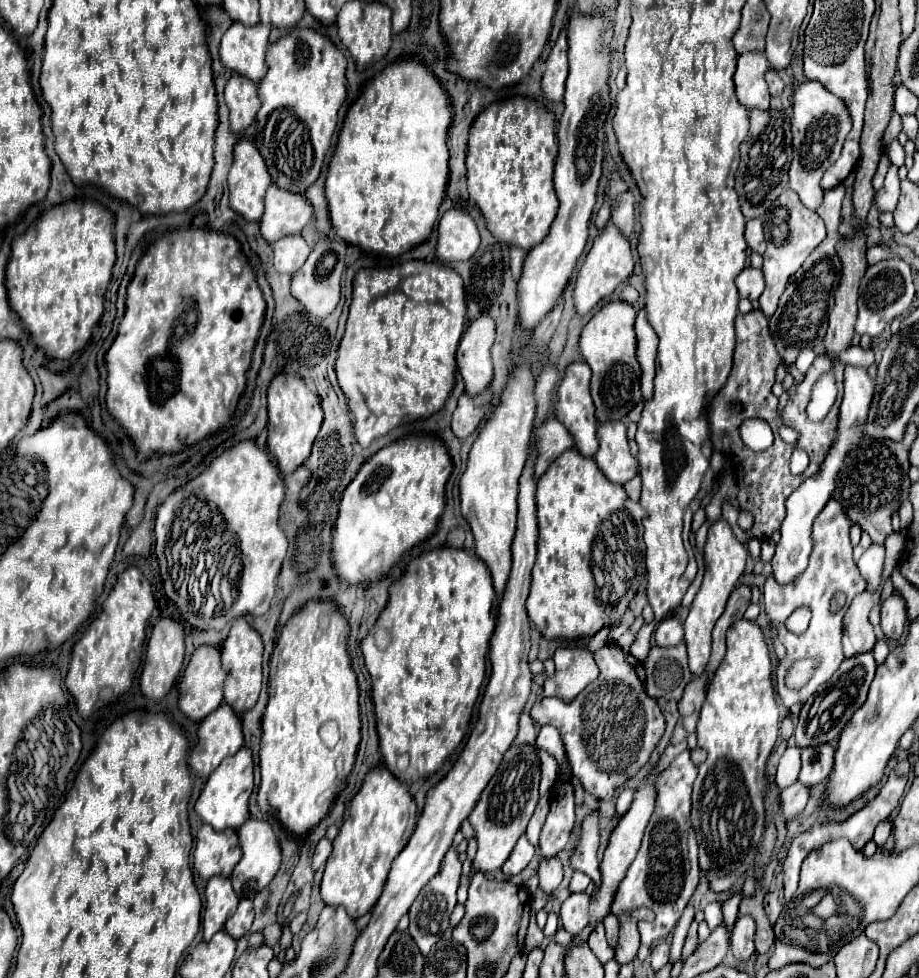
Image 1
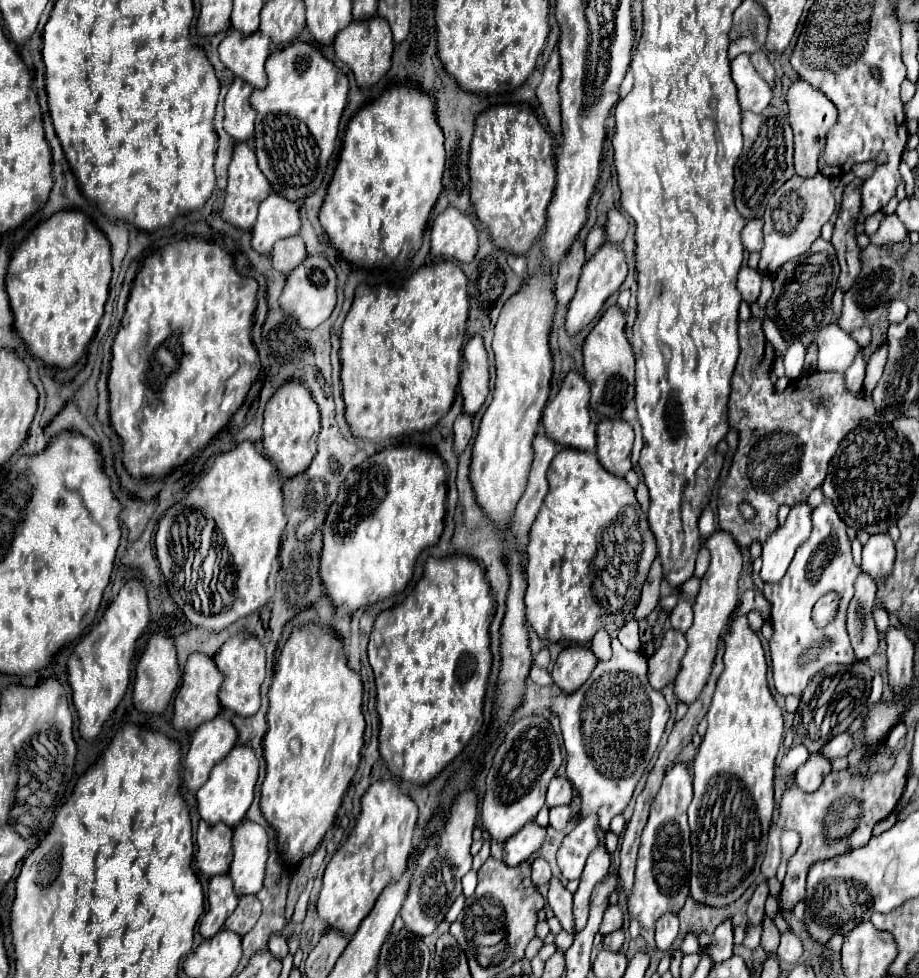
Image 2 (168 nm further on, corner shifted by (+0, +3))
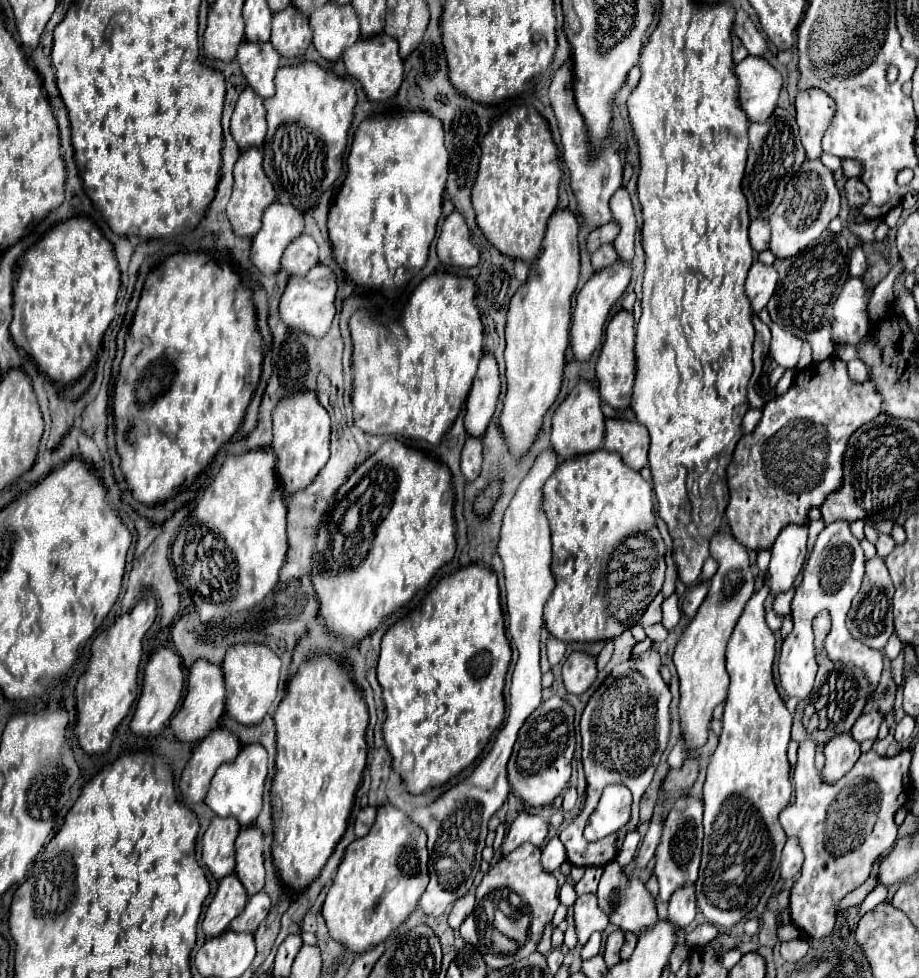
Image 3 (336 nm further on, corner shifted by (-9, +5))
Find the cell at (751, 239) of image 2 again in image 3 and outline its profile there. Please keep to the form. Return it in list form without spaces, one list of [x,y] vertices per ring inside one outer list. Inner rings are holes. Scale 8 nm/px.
[[[752,220],[750,222],[750,244],[756,252],[762,252],[768,248],[770,242],[770,230],[768,230],[768,220]]]

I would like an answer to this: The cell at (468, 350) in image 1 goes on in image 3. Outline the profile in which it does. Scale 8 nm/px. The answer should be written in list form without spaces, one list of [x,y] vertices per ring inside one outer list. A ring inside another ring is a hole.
[[[484,354],[478,364],[478,372],[472,382],[472,390],[466,400],[464,424],[466,424],[468,434],[482,436],[486,432],[486,426],[496,412],[498,396],[500,396],[498,364],[492,354]]]

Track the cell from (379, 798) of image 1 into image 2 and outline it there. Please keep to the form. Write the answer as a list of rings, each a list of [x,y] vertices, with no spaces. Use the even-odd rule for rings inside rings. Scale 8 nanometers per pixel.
[[[395,780],[373,782],[361,800],[359,820],[347,842],[329,860],[323,886],[317,898],[317,912],[327,928],[353,936],[361,920],[371,912],[379,894],[393,880],[399,880],[413,852],[417,804],[399,790]]]

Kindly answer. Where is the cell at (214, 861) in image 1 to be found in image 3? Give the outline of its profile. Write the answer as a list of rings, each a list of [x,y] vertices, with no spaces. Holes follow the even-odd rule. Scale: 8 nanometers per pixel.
[[[212,818],[204,838],[202,838],[202,860],[214,878],[224,878],[234,872],[236,856],[234,842],[240,834],[240,824],[236,818]]]

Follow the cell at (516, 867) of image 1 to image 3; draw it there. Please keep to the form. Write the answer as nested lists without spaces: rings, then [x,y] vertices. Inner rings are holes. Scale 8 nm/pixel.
[[[520,812],[520,816],[510,826],[510,832],[504,838],[504,854],[516,850],[524,842],[530,842],[534,846],[540,846],[548,836],[548,824],[538,816],[530,812]]]

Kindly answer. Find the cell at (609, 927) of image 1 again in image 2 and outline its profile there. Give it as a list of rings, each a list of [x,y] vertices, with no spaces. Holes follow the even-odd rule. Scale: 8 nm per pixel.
[[[615,930],[615,932],[611,932],[603,938],[601,946],[603,946],[603,950],[613,950],[615,952],[615,950],[621,950],[623,942],[625,942],[625,930]]]

